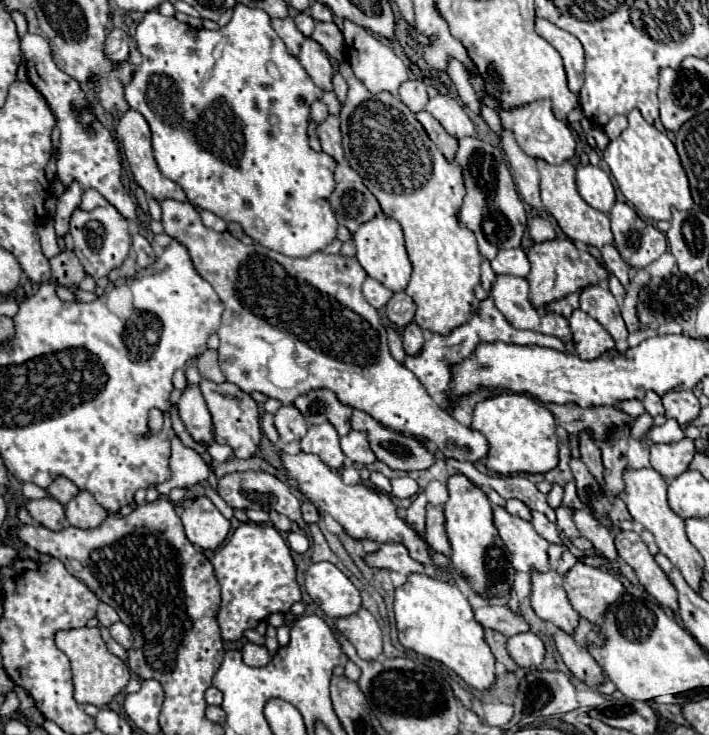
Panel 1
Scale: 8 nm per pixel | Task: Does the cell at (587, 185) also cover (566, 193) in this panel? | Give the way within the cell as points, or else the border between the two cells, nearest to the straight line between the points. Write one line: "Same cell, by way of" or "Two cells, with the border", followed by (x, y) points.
Two cells, with the border (576, 165), (576, 188), (578, 189), (578, 194), (592, 208), (608, 214)

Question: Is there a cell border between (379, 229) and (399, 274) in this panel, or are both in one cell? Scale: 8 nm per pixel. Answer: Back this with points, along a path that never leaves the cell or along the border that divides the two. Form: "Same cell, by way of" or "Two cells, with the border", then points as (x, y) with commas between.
Same cell, by way of (392, 249)

